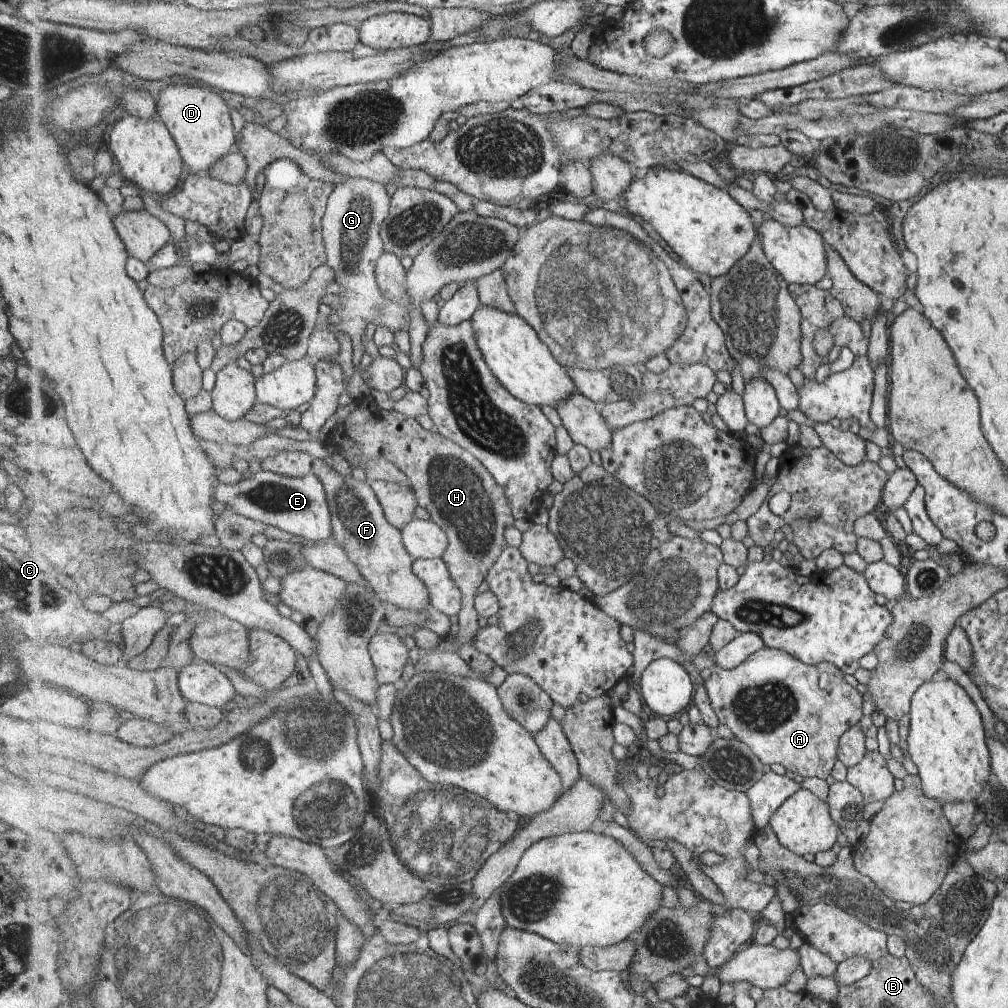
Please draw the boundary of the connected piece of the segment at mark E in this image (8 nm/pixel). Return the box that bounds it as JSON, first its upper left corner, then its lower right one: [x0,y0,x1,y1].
[215,471,333,542]

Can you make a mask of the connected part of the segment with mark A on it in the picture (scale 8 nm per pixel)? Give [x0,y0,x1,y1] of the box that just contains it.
[705,646,863,780]

